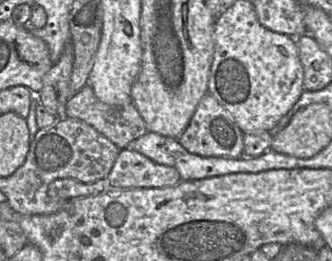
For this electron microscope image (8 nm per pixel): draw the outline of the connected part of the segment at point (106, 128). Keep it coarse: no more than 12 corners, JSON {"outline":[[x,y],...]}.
{"outline":[[89,84],[62,115],[91,125],[120,150],[148,132],[133,103],[111,106]]}

